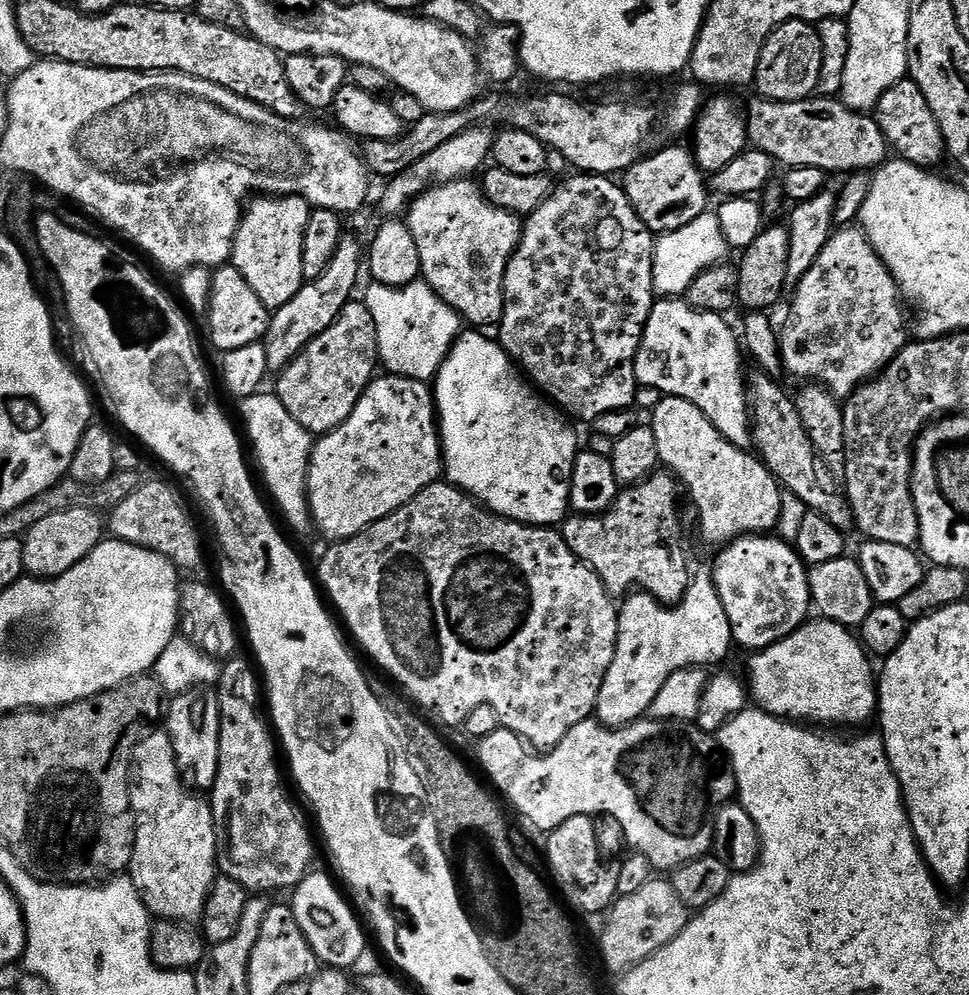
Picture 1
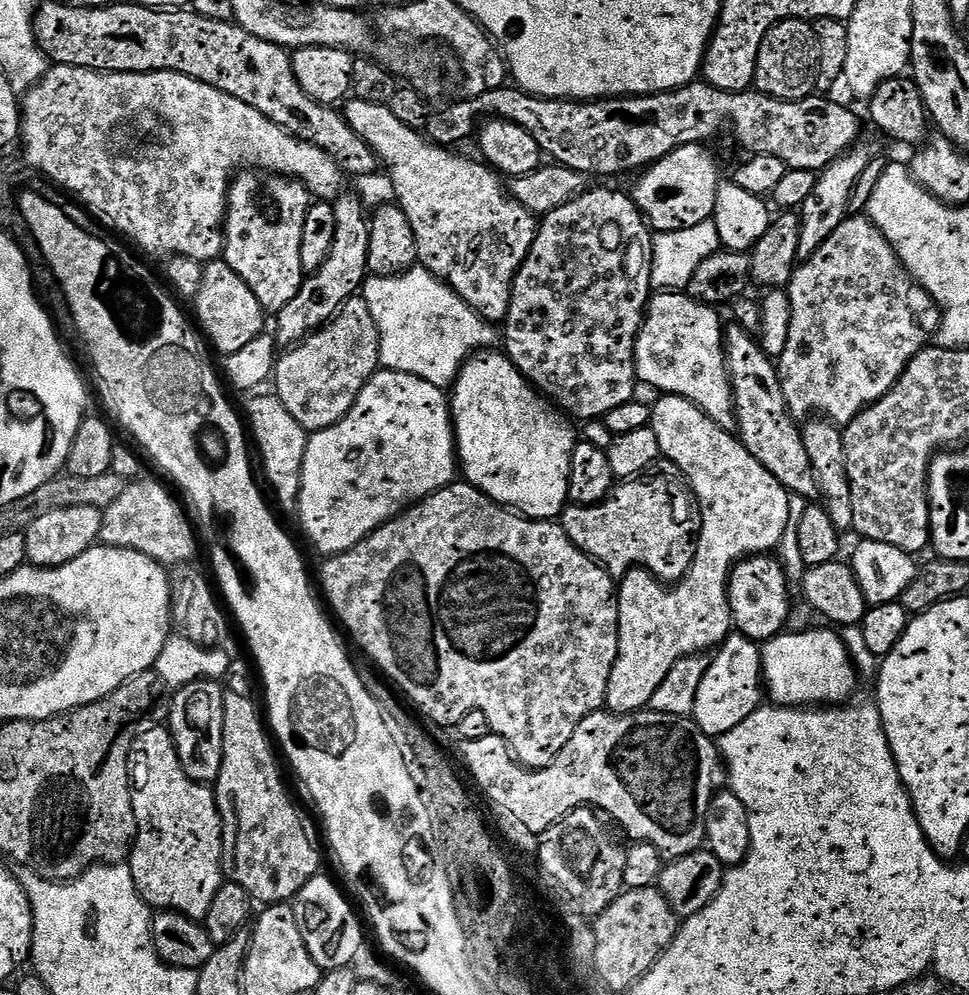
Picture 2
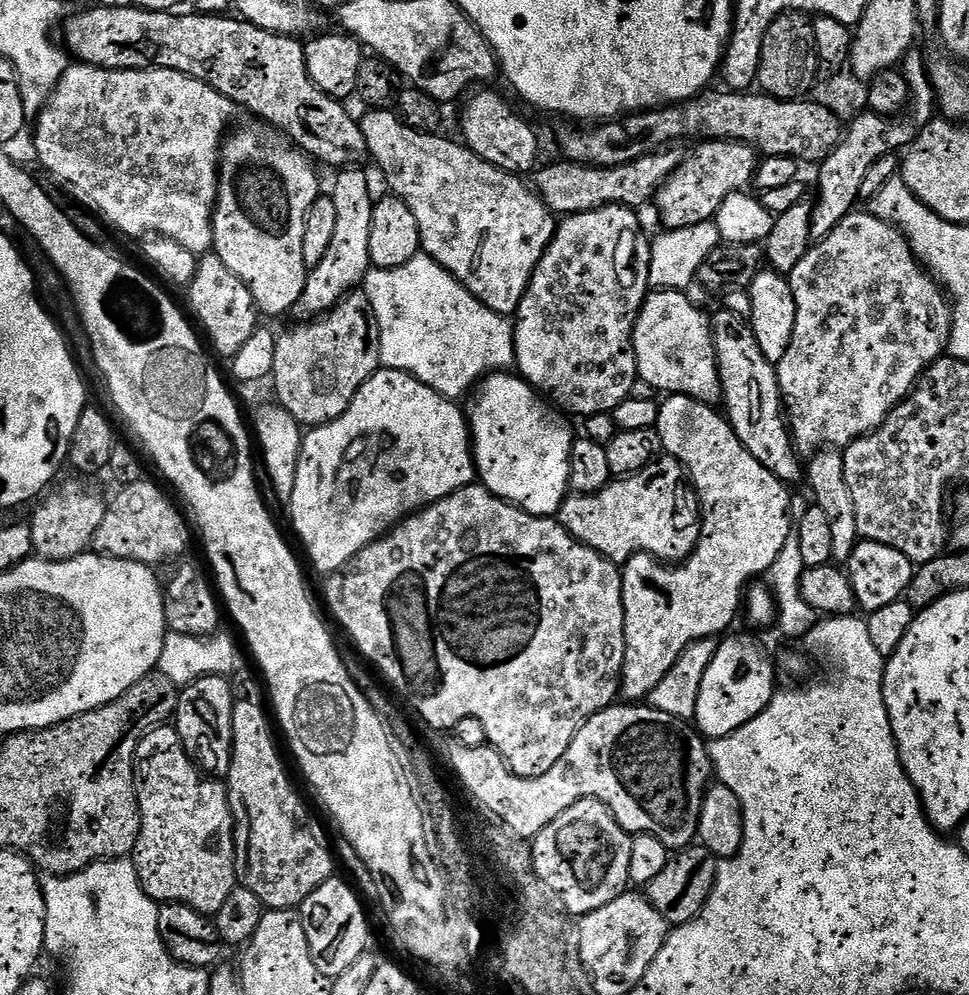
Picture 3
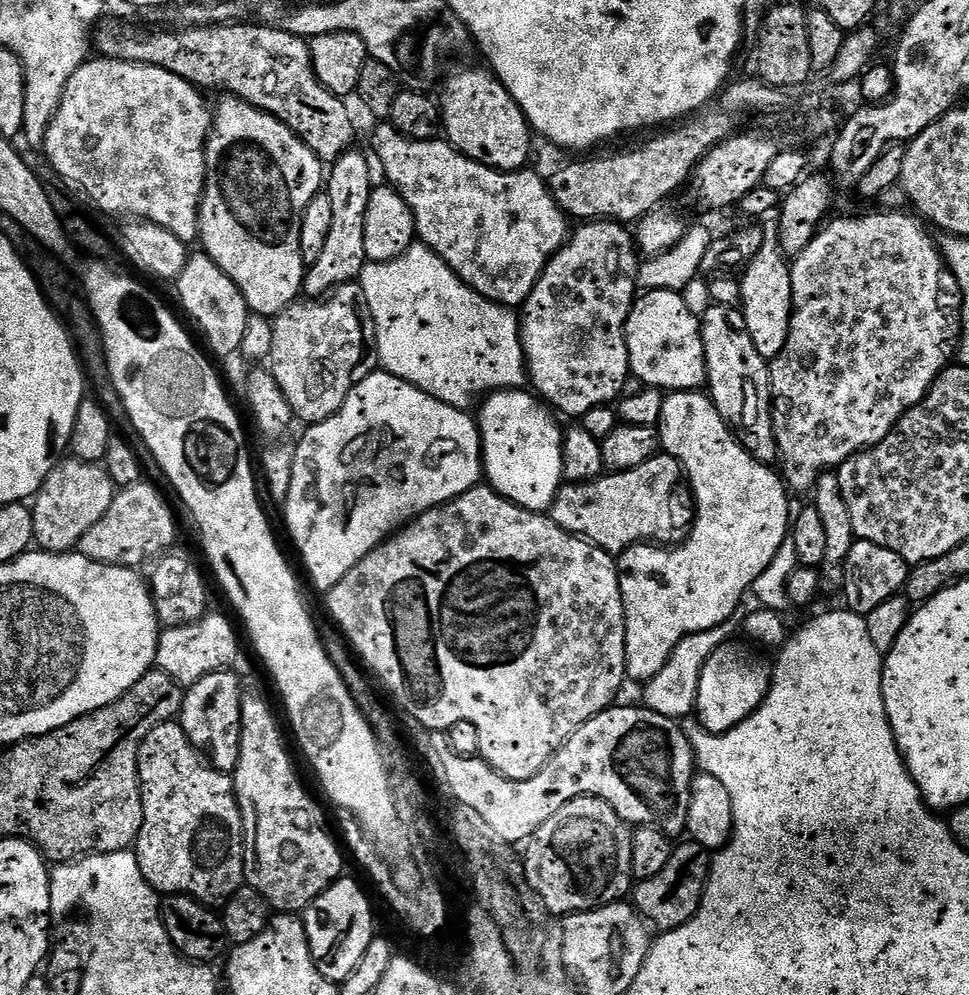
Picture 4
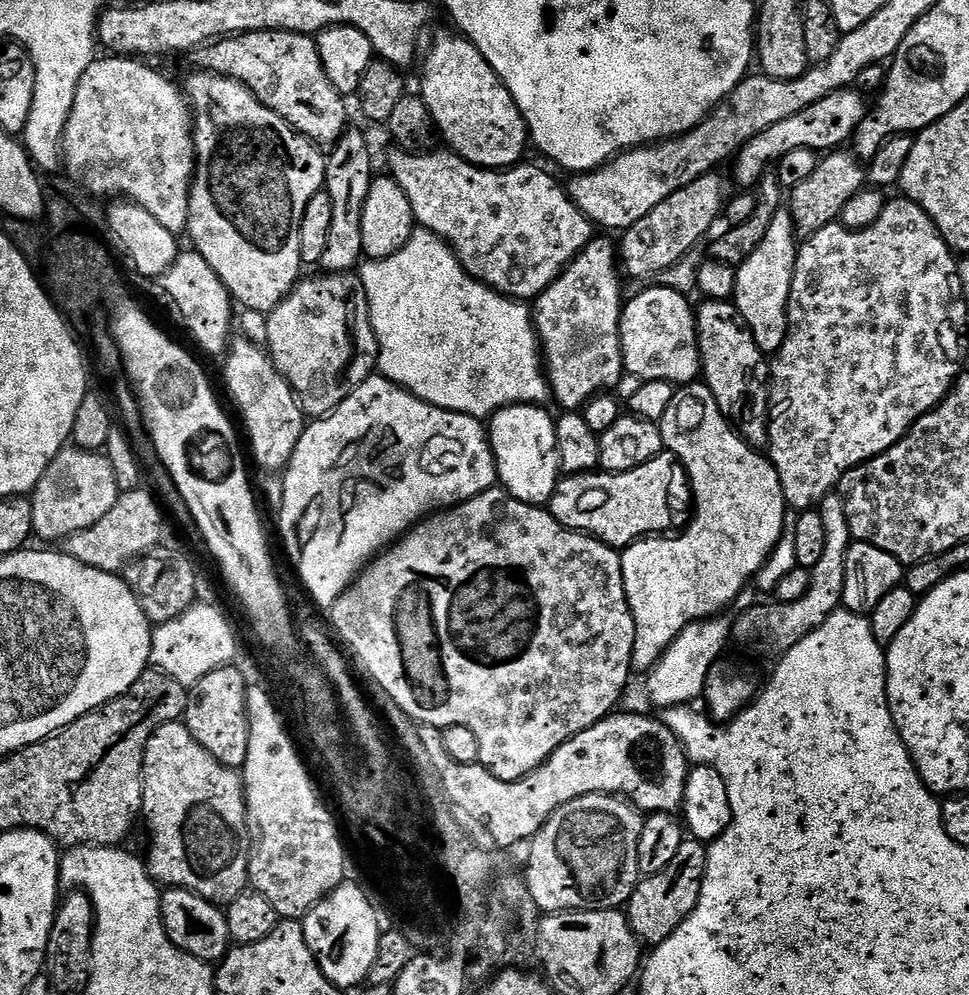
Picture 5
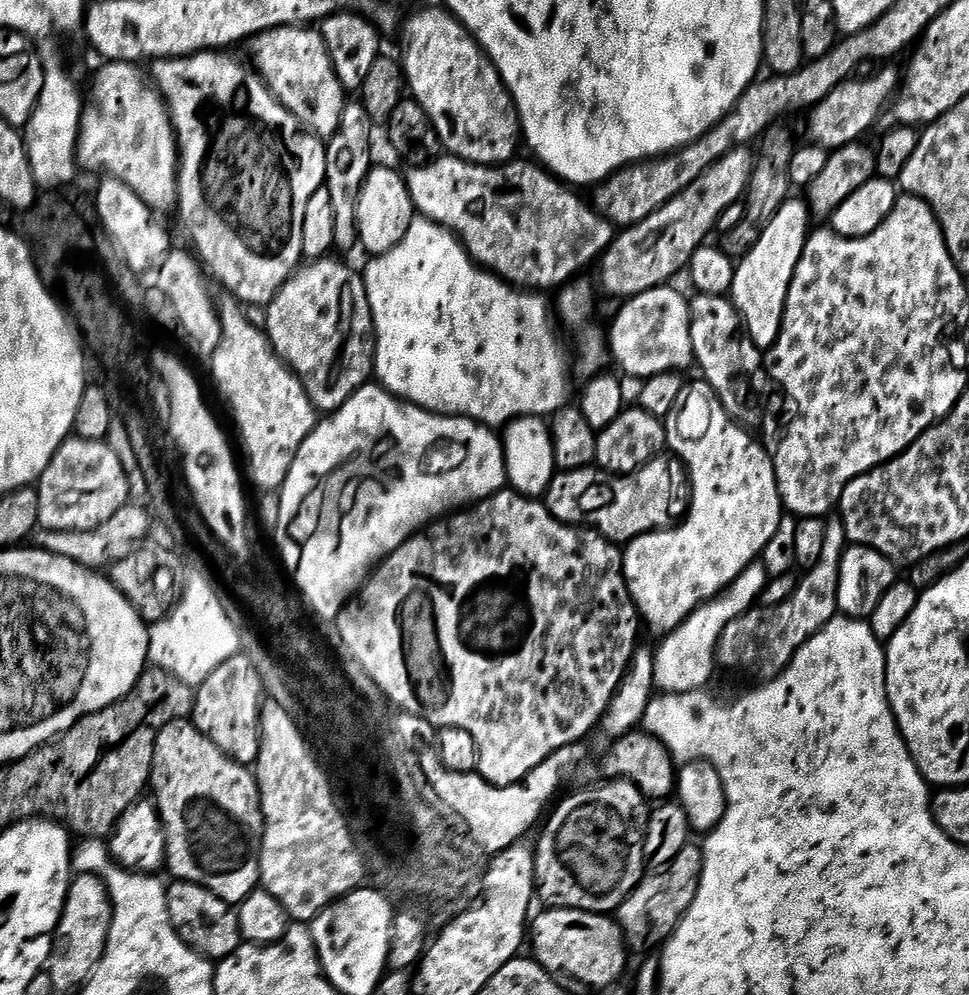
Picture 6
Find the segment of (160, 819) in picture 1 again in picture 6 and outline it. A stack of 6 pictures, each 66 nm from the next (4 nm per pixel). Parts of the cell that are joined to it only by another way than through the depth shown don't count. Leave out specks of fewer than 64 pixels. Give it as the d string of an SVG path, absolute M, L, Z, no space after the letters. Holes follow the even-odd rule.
M191 719L175 720L167 724L156 739L150 784L153 789L156 787L154 803L158 811L160 811L160 817L164 820L164 837L166 838L166 854L164 855L164 859L167 870L169 869L173 872L171 875L175 879L194 882L198 886L202 886L206 890L218 894L218 898L222 898L226 903L233 906L240 905L251 892L256 891L260 883L260 839L264 836L264 815L260 809L260 787L256 785L253 769L238 763L237 760L231 760L202 730L196 728Z

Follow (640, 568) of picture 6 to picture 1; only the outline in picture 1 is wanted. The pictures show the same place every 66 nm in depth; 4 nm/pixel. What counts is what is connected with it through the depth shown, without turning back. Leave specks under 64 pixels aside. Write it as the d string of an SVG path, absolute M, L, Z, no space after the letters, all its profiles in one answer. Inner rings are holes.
M664 396L661 404L650 412L650 418L654 439L660 444L660 459L676 460L674 475L696 495L700 528L710 543L723 546L739 536L768 534L777 527L783 504L782 488L763 460L734 446L698 406L677 396ZM697 575L686 590L682 602L677 604L659 604L650 593L636 590L619 605L618 611L620 621L614 662L610 662L610 670L606 670L602 690L598 690L594 713L595 719L608 728L621 728L624 724L632 724L641 719L654 702L654 698L658 698L658 690L666 686L666 678L670 678L670 674L683 668L703 668L720 664L727 658L728 651L733 651L730 618L726 618L726 610L722 610L722 598L718 598L718 590L711 575Z

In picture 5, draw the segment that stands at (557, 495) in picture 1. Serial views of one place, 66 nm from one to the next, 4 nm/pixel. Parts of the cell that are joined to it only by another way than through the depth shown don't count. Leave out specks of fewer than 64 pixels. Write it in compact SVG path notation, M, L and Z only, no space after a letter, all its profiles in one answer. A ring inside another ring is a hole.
M511 404L492 415L486 428L504 491L537 506L547 505L562 475L556 449L556 422L553 413L546 409L538 404Z

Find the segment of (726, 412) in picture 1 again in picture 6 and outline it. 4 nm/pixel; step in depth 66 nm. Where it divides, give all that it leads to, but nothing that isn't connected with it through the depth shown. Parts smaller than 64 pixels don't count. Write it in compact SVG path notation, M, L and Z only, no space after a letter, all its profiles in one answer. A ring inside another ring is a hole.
M665 286L646 290L646 294L638 294L619 305L620 313L612 320L612 332L610 328L610 356L623 375L647 378L667 372L683 373L684 368L693 367L689 303L687 295L684 297L682 293L675 292L672 286Z

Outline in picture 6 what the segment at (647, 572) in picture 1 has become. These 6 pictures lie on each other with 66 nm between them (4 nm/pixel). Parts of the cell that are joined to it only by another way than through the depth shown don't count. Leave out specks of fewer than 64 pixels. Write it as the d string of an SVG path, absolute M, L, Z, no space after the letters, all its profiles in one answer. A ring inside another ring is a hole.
M661 454L628 476L613 476L595 466L573 472L557 471L542 497L555 520L573 526L587 526L613 542L627 542L647 532L663 532L683 521L690 507L690 481L683 464L671 454Z

